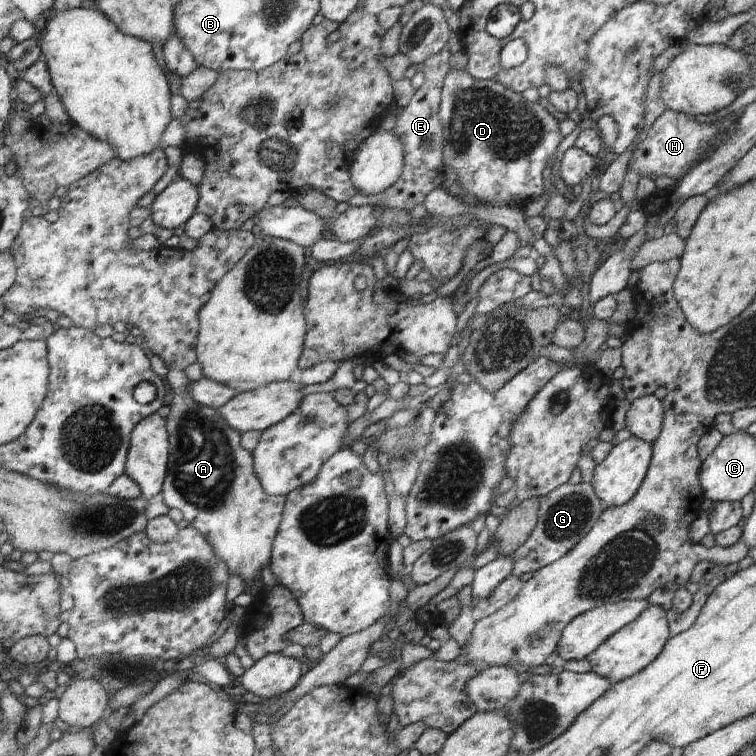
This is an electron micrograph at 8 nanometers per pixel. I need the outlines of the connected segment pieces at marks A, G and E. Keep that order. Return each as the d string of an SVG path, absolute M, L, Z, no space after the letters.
M168 369L164 376L170 398L164 412L170 434L170 461L161 498L169 508L177 508L189 526L195 527L214 546L233 575L239 575L246 584L272 562L274 540L278 537L284 519L286 497L270 495L254 469L254 454L241 446L241 433L235 430L219 412L197 402L191 394L191 385L184 371Z
M563 483L540 497L537 526L531 538L512 554L513 574L518 577L528 577L540 568L561 558L589 532L593 523L600 517L601 511L607 507L594 495L594 490L589 483Z
M447 46L441 53L436 54L422 64L424 66L425 82L414 93L409 104L403 108L403 112L393 127L394 132L404 143L404 171L402 172L401 188L399 192L409 192L409 194L389 194L389 189L385 193L385 204L389 209L413 210L419 204L425 204L427 196L415 196L413 192L423 192L429 194L435 190L435 178L439 176L441 168L445 166L446 158L443 152L443 140L446 139L445 128L442 123L440 110L442 109L442 90L445 77L449 74L449 60L451 60L450 48Z

